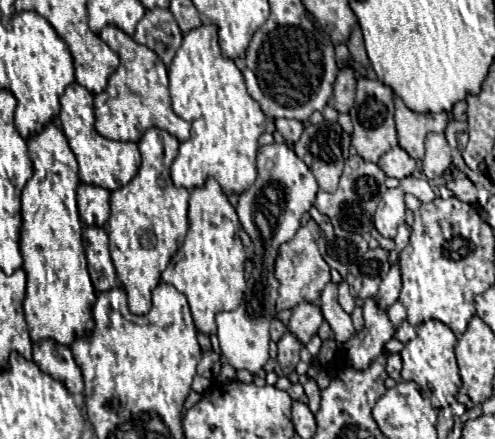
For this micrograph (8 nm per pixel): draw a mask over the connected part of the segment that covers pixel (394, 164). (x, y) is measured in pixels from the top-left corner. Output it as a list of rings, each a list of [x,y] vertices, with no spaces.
[[[396,146],[396,148],[392,148],[392,150],[388,150],[386,154],[380,156],[378,166],[382,168],[382,172],[386,176],[402,180],[402,178],[412,174],[416,162],[414,162],[414,158],[408,156],[408,152],[404,152],[400,146]]]

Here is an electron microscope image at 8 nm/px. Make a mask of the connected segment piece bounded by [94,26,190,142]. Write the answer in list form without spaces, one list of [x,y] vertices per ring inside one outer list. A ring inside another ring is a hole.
[[[104,26],[100,32],[100,38],[120,56],[120,66],[116,68],[116,72],[108,78],[108,86],[94,96],[94,104],[96,104],[96,130],[112,140],[132,140],[138,142],[140,136],[150,128],[162,128],[168,130],[172,136],[176,136],[180,142],[186,140],[190,136],[190,124],[186,120],[182,120],[180,116],[174,114],[172,104],[170,104],[170,92],[168,92],[168,72],[164,62],[158,58],[158,54],[154,50],[150,50],[148,46],[138,44],[134,38],[130,38],[126,32],[122,32],[116,26]]]

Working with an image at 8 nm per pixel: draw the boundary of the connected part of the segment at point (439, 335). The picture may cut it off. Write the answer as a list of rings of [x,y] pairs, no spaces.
[[[428,320],[416,328],[416,338],[406,342],[404,350],[400,352],[404,368],[402,368],[402,378],[406,382],[416,382],[422,392],[428,392],[428,398],[436,410],[449,406],[456,400],[456,394],[462,386],[456,358],[454,358],[454,348],[456,348],[456,336],[454,332],[442,324],[440,320]]]

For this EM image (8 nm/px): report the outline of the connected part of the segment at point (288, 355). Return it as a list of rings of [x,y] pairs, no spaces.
[[[286,328],[284,336],[278,340],[278,364],[284,364],[288,370],[286,372],[292,372],[300,360],[300,350],[302,350],[302,344],[298,342],[298,338]]]

